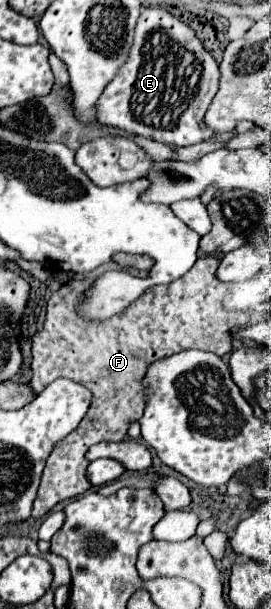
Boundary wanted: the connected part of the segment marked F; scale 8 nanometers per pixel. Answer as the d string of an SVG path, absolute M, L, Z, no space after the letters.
M202 255L184 277L168 285L146 289L124 313L100 323L84 319L78 313L78 305L100 273L118 269L118 265L100 265L100 269L86 273L84 281L68 281L52 293L46 307L44 327L34 335L32 343L32 387L40 393L54 379L66 377L84 387L92 387L92 405L80 427L50 453L32 509L34 519L44 517L56 503L82 495L92 487L86 479L88 459L84 455L94 443L122 441L126 437L128 423L142 417L146 405L142 381L154 361L176 355L184 349L210 351L220 357L232 351L230 333L234 327L246 327L250 323L250 315L224 309L222 301L230 293L232 283L224 283L216 277L218 265L218 257Z

